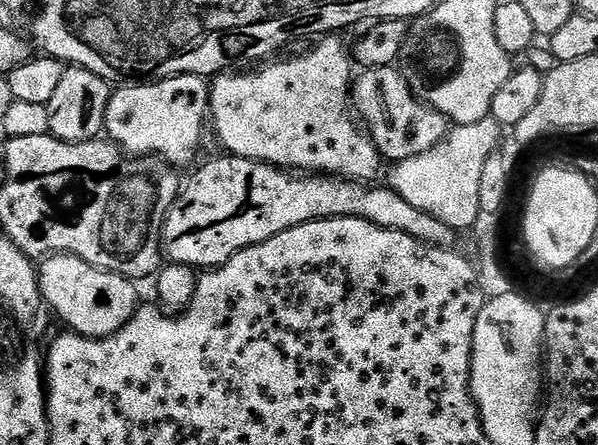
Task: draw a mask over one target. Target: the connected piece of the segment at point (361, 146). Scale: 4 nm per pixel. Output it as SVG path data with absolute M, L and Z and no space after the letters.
M328 35L325 36L323 39L317 40L315 42L316 49L312 49L309 51L309 53L304 53L301 55L301 57L288 57L285 59L285 61L276 61L273 60L271 63L264 63L261 64L259 67L261 69L256 69L253 71L253 73L236 73L240 71L225 71L219 76L215 78L211 82L209 91L208 91L208 107L210 110L210 129L212 132L212 129L214 132L216 132L216 137L218 140L220 140L220 145L225 154L231 155L233 157L245 157L246 159L250 159L251 161L265 161L267 165L277 165L279 169L286 169L289 171L303 171L305 174L308 175L331 175L334 177L347 177L350 181L359 181L361 183L372 183L375 181L372 181L375 179L376 176L380 173L380 165L382 166L382 158L380 156L380 152L376 150L372 146L372 139L368 136L367 132L362 128L361 122L358 120L357 114L354 112L354 106L352 104L352 87L353 87L353 81L354 81L354 72L352 73L352 67L354 68L354 57L353 54L350 52L349 46L344 46L344 41L342 38L343 36L340 35Z

